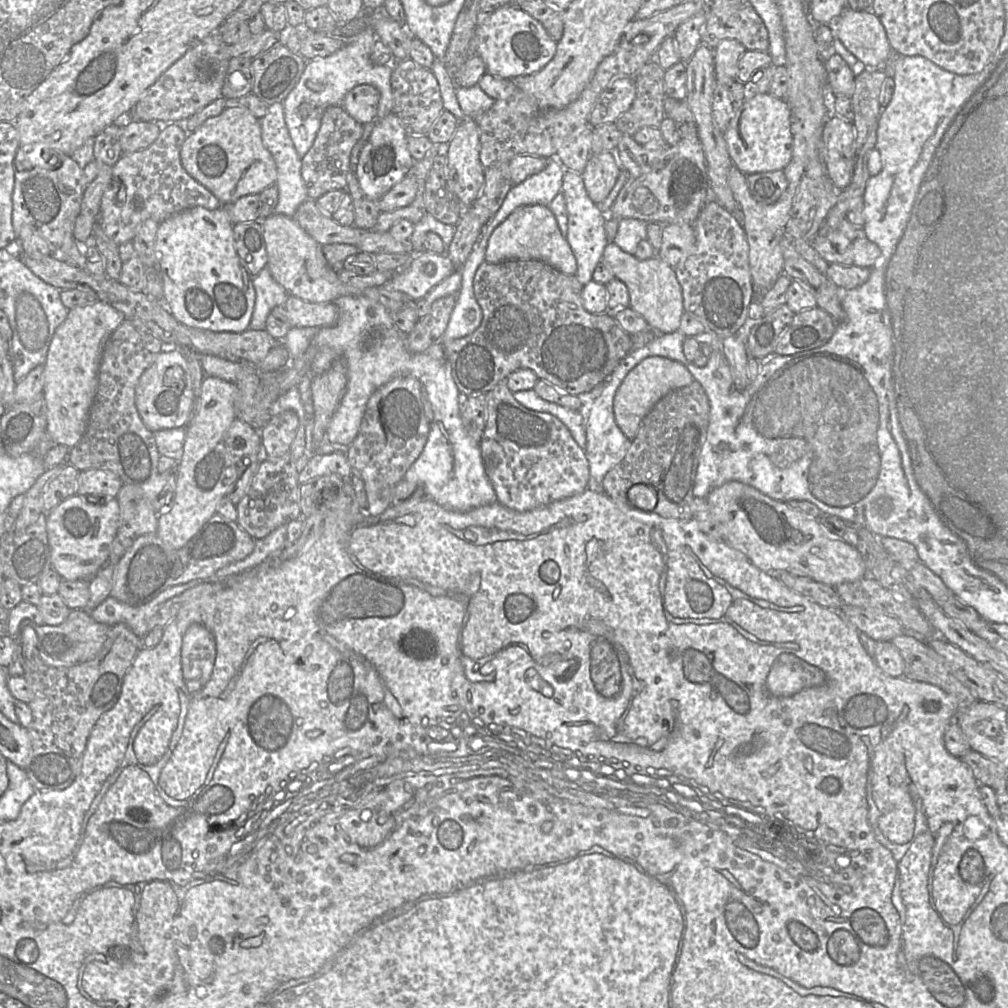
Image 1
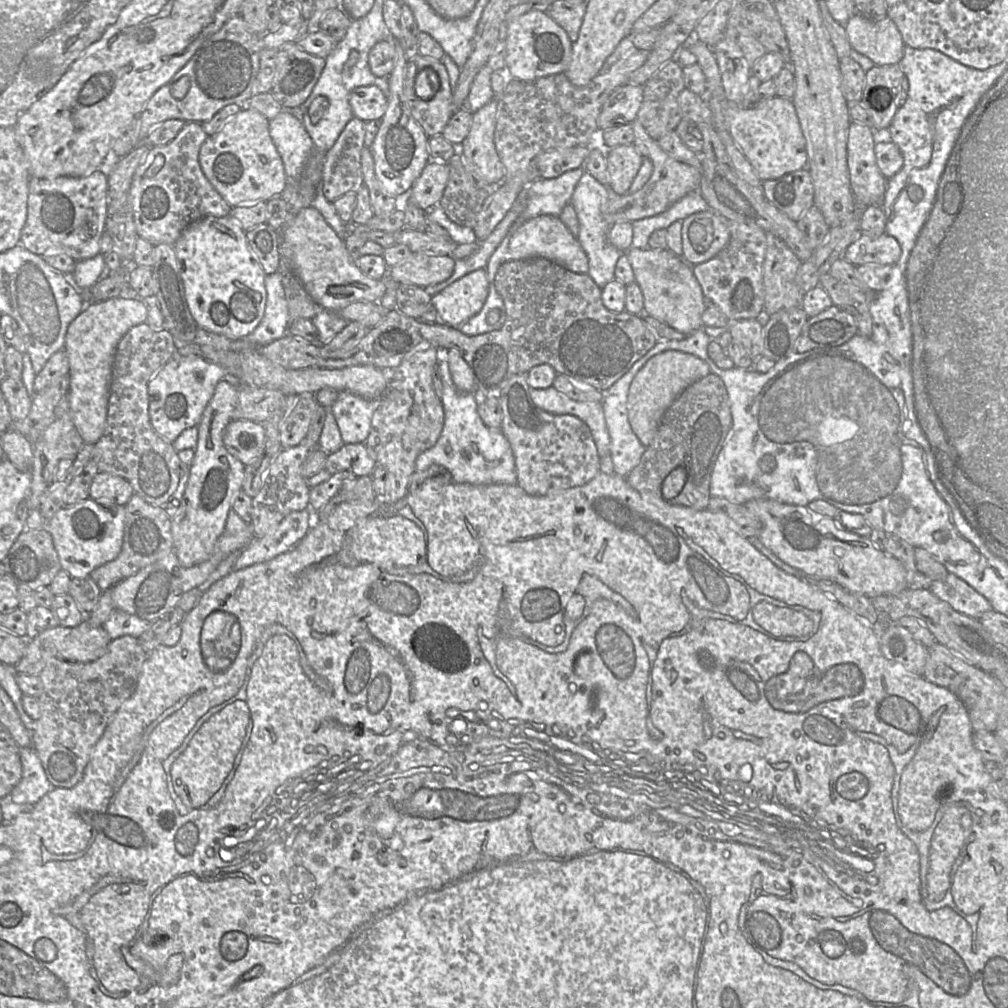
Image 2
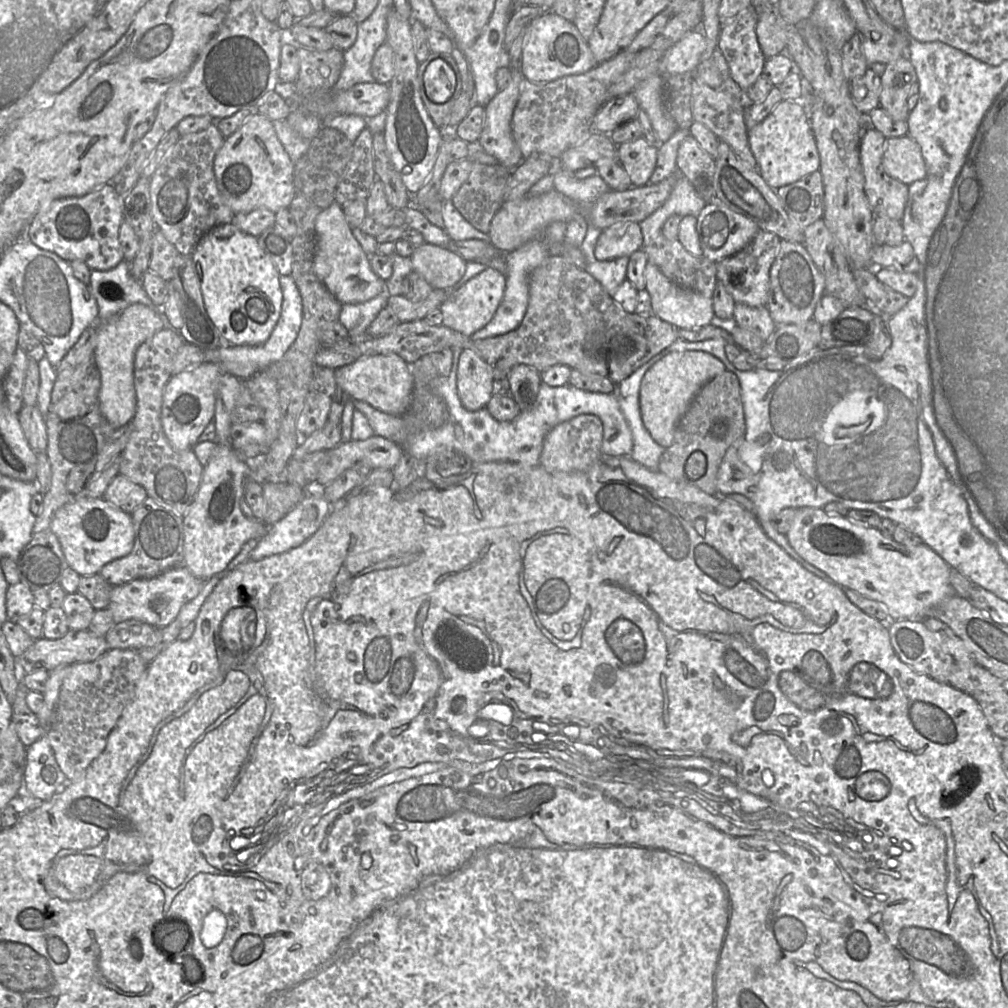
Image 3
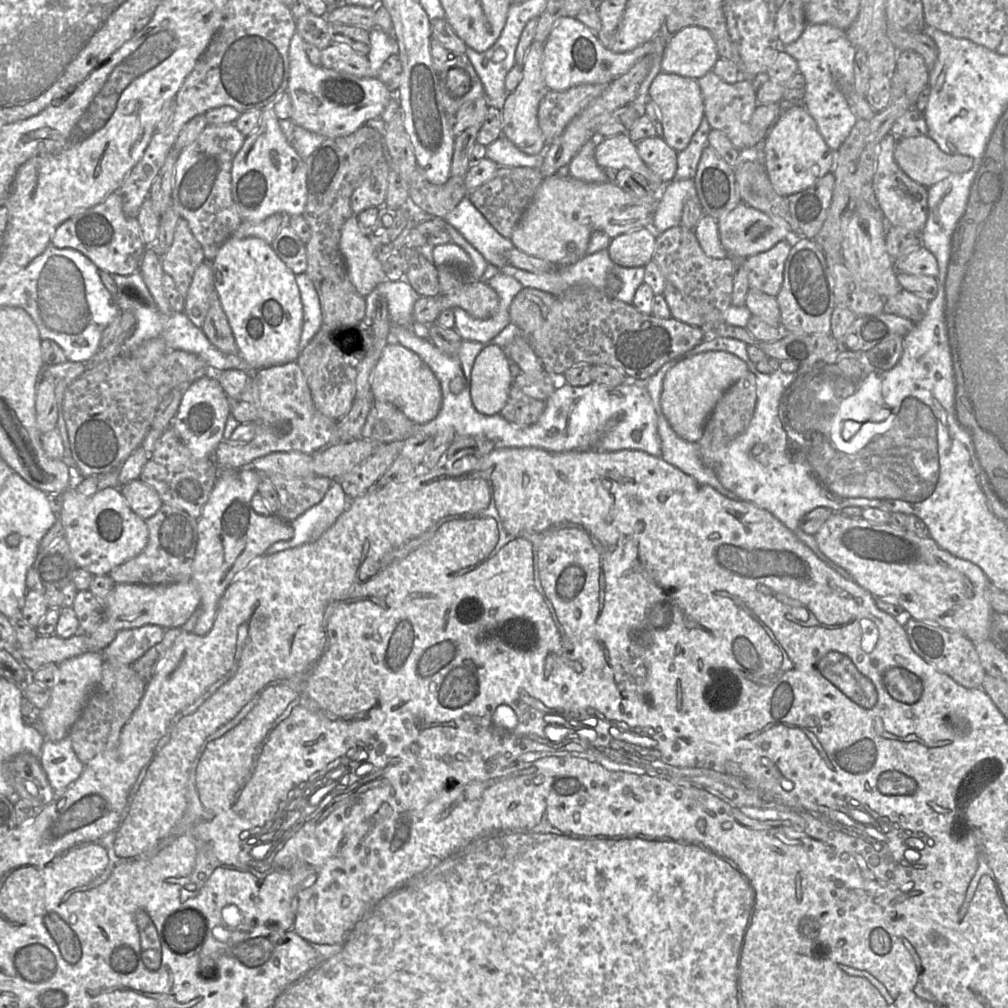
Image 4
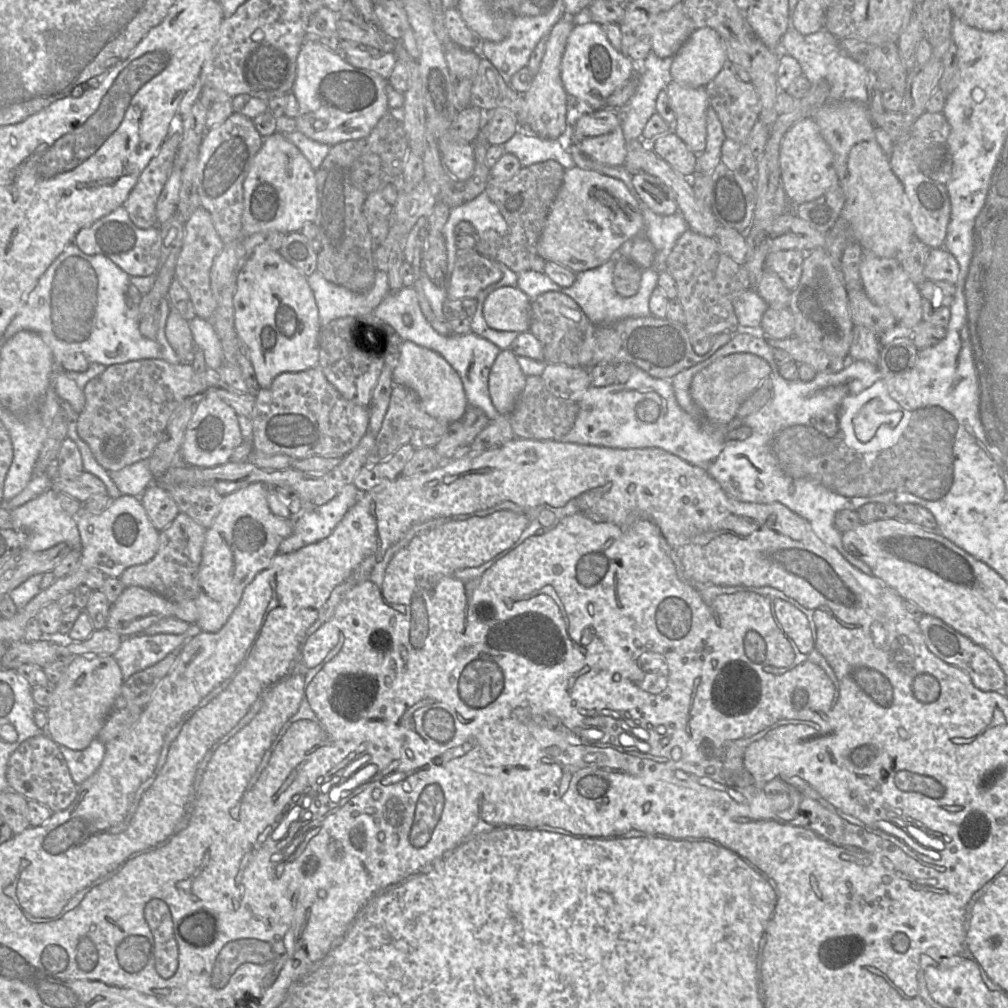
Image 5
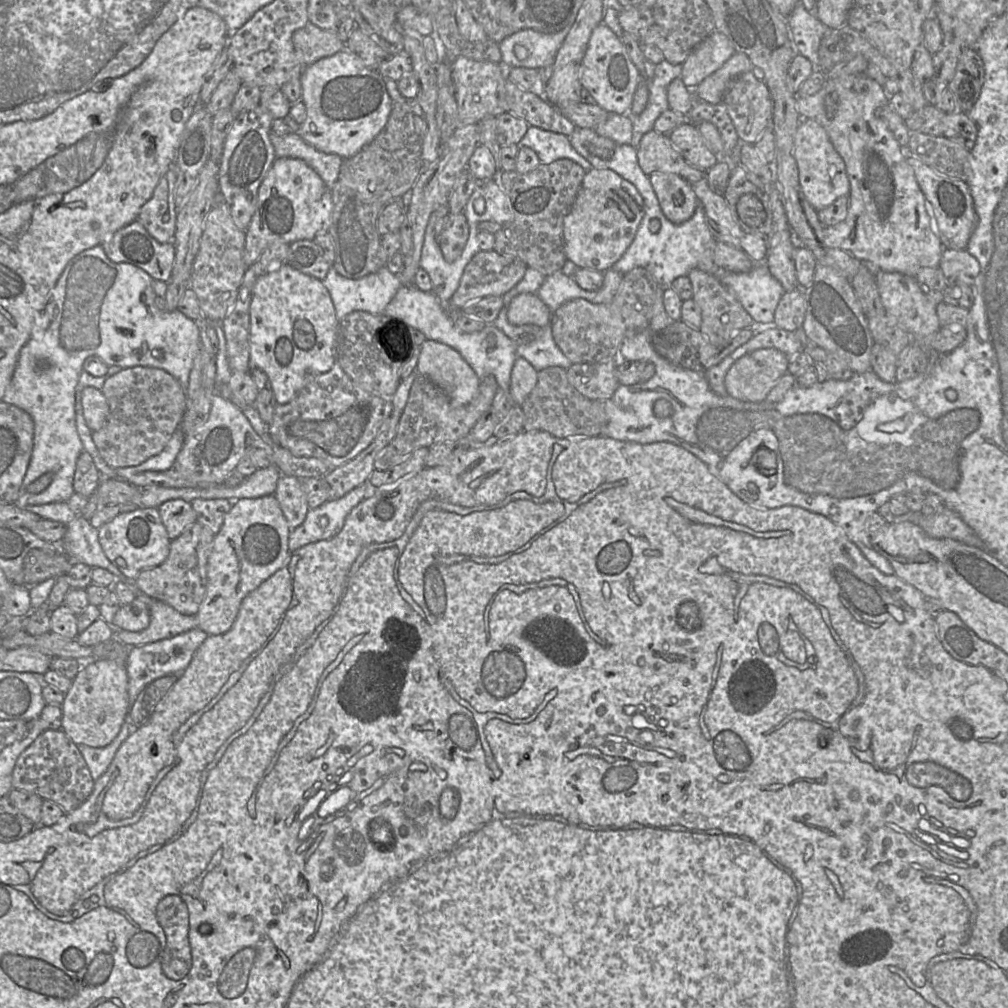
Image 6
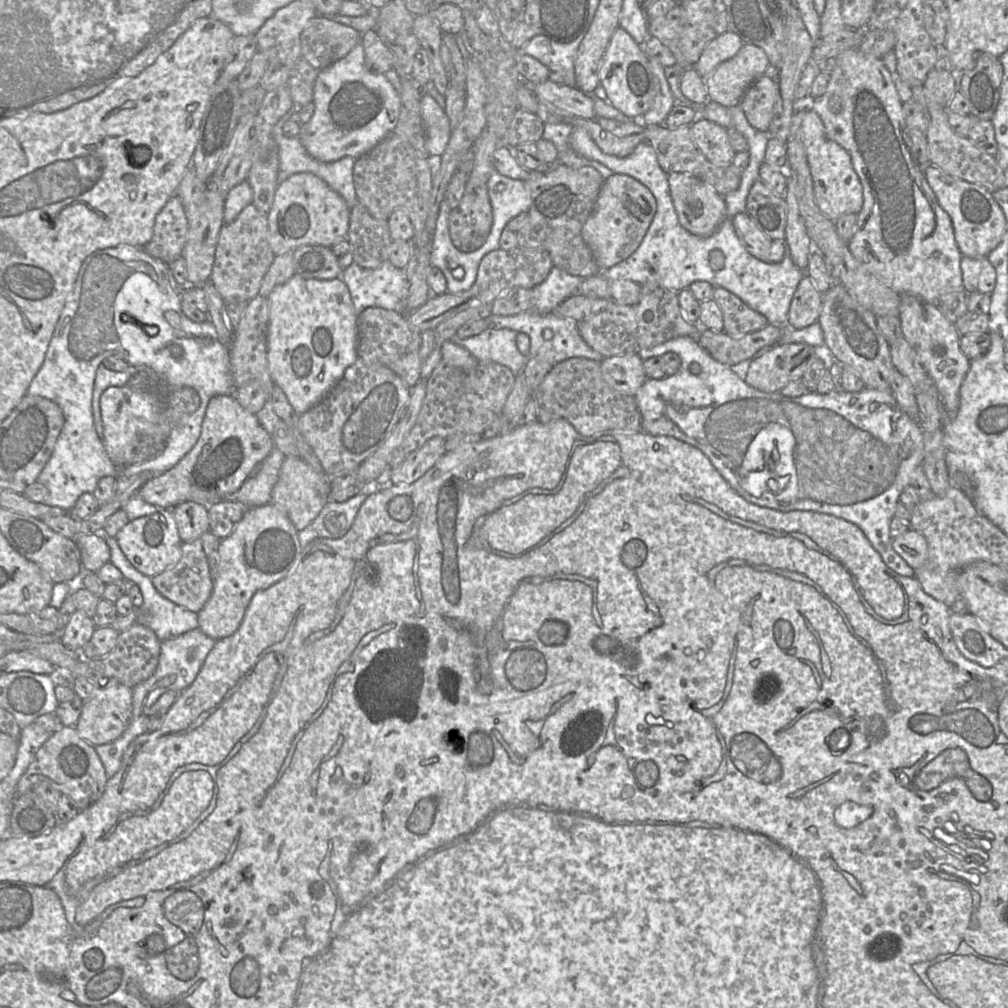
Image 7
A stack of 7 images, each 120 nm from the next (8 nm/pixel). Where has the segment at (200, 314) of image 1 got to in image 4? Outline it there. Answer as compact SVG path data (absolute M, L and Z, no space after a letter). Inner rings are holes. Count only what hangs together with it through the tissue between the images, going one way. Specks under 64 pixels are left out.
M256 237L228 238L211 260L215 290L232 329L239 356L252 372L262 368L294 362L302 348L300 340L303 329L303 306L296 283L296 274L278 257L273 248Z

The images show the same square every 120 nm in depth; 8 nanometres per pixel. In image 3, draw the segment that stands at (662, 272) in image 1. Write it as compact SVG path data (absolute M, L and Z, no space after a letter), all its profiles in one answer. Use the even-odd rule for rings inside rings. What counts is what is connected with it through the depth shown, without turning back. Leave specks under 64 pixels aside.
M649 261L644 270L644 277L646 282L645 290L651 298L652 314L672 324L677 329L691 329L710 324L714 317L712 298L680 287Z

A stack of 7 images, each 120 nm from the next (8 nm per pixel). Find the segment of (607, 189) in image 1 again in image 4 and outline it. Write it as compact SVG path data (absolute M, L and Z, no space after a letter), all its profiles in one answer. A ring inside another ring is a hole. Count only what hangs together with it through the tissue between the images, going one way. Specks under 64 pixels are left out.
M661 136L638 141L636 147L641 159L661 182L667 184L675 180L678 152L671 148Z

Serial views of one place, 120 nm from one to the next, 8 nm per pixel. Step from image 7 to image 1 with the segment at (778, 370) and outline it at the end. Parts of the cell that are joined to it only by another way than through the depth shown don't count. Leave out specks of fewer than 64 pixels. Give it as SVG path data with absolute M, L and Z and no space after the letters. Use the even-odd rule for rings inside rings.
M662 356L642 360L627 374L615 394L613 410L617 425L627 438L633 440L644 417L662 397L693 381L690 371L680 362Z

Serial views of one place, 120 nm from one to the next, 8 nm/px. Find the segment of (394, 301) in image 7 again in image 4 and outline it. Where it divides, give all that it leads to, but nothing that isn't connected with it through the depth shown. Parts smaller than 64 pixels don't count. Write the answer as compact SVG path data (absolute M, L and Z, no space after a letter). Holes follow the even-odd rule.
M306 273L296 275L303 306L303 329L300 347L305 347L322 325L322 310L317 291Z

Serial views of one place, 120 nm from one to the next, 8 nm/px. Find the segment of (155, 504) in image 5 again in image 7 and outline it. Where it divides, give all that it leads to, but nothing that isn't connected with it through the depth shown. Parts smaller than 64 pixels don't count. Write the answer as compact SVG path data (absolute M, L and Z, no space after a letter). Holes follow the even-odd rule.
M184 502L172 508L179 536L191 542L210 531L207 506L198 502Z

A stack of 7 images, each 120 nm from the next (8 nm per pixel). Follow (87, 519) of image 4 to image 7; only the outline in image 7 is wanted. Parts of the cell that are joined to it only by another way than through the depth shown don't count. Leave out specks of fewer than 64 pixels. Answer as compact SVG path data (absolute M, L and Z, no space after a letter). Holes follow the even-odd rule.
M172 508L129 521L114 537L119 548L140 573L153 577L174 567L182 556L182 544Z

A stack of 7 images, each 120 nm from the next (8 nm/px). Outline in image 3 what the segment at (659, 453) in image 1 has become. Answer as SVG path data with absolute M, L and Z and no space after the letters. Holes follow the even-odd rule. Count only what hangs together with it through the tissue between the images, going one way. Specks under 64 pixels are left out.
M724 371L705 383L692 400L686 412L680 418L673 437L673 443L665 449L659 460L657 469L669 478L688 483L685 480L685 464L688 458L697 451L702 452L707 459L705 473L689 484L701 489L709 495L717 495L717 474L727 449L745 432L745 417L741 399L741 389L738 377L729 371Z

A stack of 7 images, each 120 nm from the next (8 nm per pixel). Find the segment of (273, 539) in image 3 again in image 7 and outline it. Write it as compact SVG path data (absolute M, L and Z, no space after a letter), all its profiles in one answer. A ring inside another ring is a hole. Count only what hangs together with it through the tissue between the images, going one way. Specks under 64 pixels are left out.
M359 493L343 502L328 501L319 515L303 530L298 531L302 549L319 538L340 538L351 528L368 494Z

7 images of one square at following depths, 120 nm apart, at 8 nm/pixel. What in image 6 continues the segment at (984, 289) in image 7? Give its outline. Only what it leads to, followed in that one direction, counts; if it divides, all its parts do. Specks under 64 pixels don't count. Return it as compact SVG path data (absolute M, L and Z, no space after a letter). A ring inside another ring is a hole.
M945 250L941 255L938 268L950 284L971 286L981 272L976 258L965 250Z

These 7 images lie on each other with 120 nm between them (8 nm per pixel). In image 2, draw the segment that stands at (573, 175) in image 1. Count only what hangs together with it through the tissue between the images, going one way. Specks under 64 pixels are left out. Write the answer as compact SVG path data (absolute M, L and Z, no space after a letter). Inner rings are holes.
M585 172L575 187L570 199L570 204L573 206L579 221L577 240L589 260L588 275L601 289L615 279L616 264L624 254L607 239L610 225L606 220L606 210L613 196L615 195L607 186L604 186L592 175Z

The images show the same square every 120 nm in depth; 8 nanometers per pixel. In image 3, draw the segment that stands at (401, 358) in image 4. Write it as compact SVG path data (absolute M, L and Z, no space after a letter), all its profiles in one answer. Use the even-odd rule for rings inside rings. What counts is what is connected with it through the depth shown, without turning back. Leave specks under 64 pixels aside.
M397 354L362 357L334 371L339 392L389 414L403 415L411 405L414 378L411 365Z

